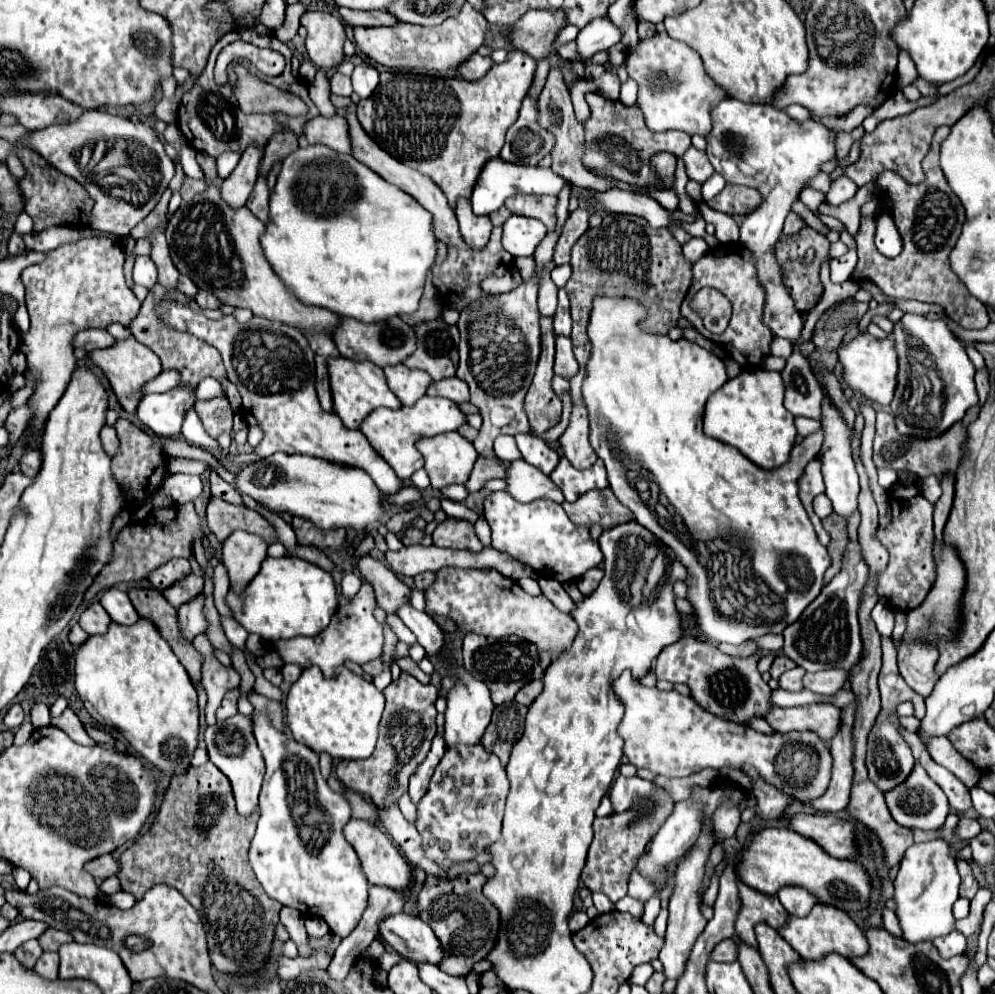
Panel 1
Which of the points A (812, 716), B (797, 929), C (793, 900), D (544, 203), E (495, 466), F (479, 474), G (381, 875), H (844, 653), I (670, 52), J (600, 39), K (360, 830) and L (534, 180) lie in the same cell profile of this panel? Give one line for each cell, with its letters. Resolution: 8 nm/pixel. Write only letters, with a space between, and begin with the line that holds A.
A
B
C
D
E F
G K
H
I
J
L

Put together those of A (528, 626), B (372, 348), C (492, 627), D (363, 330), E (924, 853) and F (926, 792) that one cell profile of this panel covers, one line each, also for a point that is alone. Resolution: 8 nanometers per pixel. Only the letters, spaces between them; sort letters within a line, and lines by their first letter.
A C
B D
E
F

